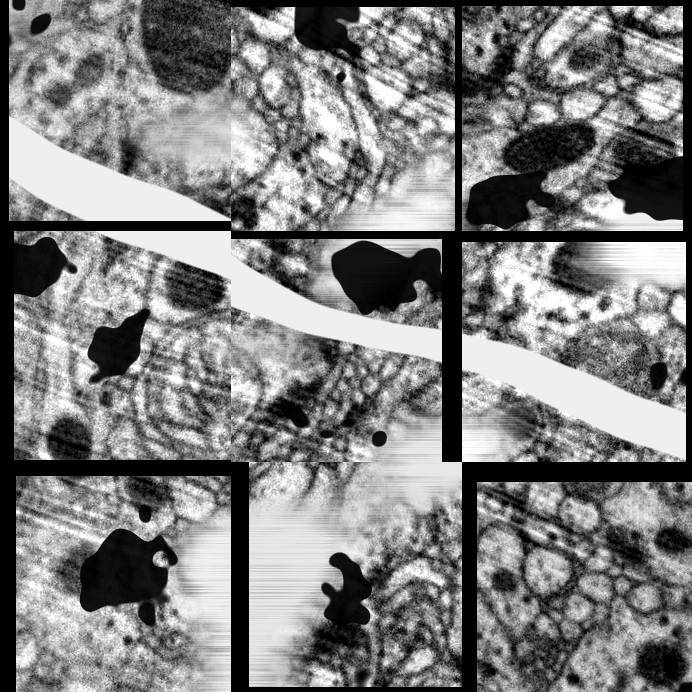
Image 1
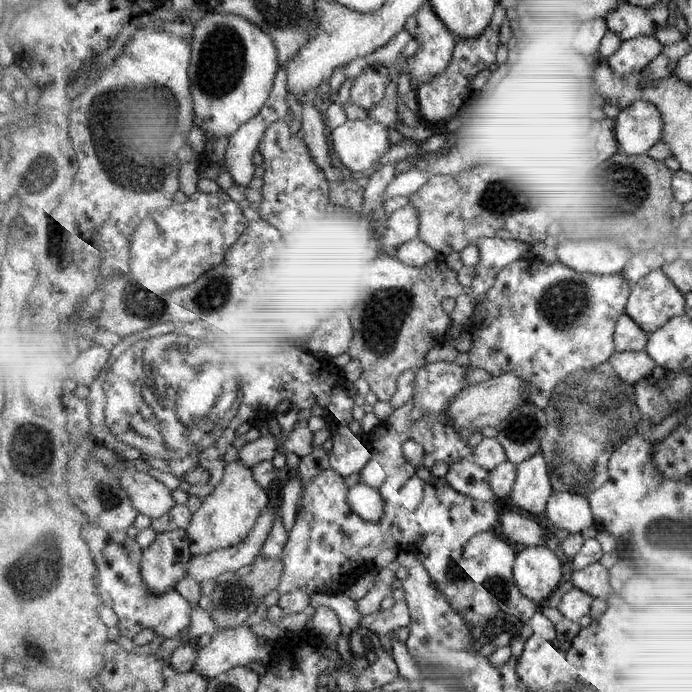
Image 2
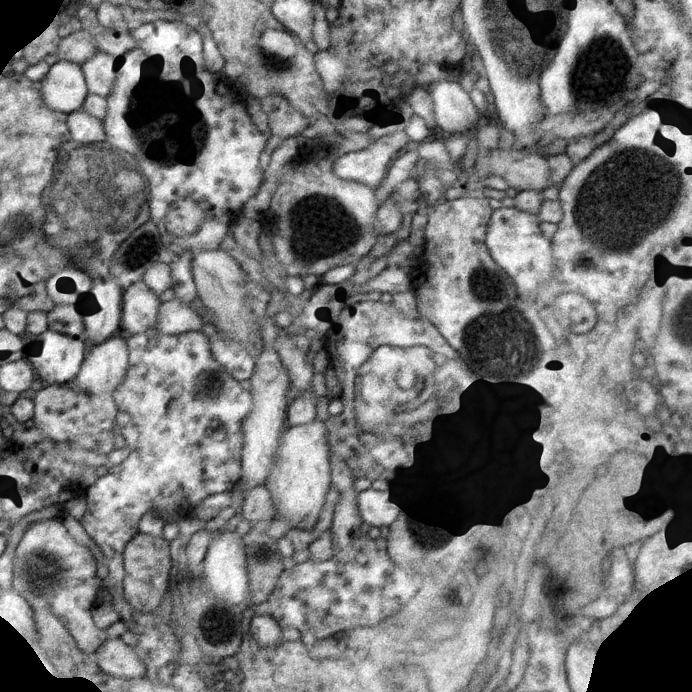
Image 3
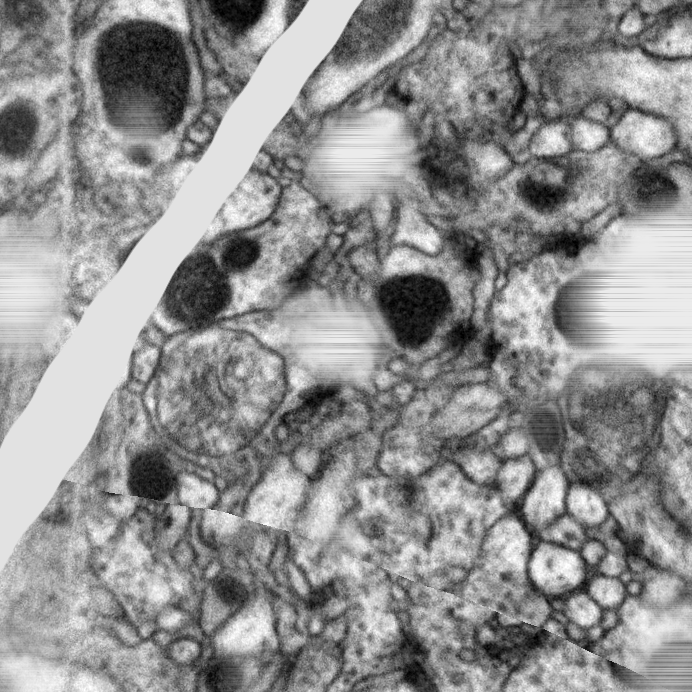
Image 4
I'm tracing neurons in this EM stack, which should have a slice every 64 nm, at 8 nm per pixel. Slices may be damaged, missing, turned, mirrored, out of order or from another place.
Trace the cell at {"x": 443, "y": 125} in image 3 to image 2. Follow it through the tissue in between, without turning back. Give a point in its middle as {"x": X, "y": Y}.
{"x": 359, "y": 144}

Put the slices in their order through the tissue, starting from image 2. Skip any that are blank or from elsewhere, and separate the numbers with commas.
2, 1, 4, 3

